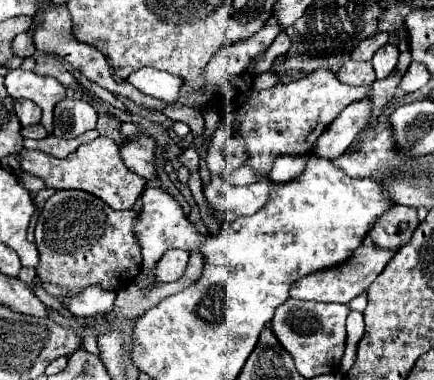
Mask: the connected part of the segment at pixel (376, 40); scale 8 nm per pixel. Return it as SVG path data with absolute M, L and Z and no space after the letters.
M376 34L376 36L372 36L372 38L362 40L362 42L354 48L352 60L356 60L356 62L360 62L360 60L372 60L374 52L376 52L378 48L382 48L386 42L388 42L388 34Z

